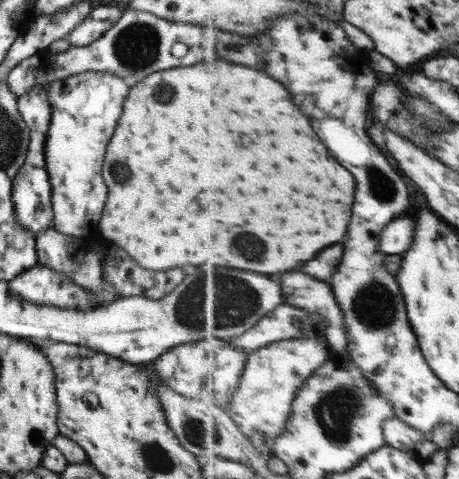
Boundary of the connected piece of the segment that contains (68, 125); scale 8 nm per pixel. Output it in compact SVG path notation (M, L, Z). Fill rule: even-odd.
M86 71L50 82L50 124L45 142L45 167L52 185L52 226L68 236L82 236L88 224L98 226L106 202L102 180L104 152L128 97L126 81L114 73Z

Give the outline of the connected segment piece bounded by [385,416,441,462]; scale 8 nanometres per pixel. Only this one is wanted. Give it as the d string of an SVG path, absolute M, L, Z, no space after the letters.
M398 416L386 420L385 436L389 446L408 452L414 459L423 462L430 461L441 450L424 432Z

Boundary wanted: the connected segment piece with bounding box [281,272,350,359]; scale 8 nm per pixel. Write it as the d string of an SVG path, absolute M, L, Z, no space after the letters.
M290 272L281 281L286 303L330 318L327 337L332 350L335 351L336 359L346 355L350 350L346 313L337 302L337 293L334 292L331 282L318 280L306 272Z

